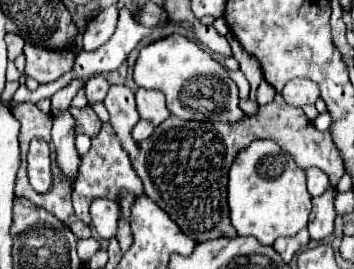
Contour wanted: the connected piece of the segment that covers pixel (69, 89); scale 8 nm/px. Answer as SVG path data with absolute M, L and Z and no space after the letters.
M71 80L67 86L58 90L54 94L54 102L51 105L51 113L54 112L54 108L67 110L69 106L71 106L71 100L73 100L73 96L77 94L77 90L83 86L83 82L81 80Z

